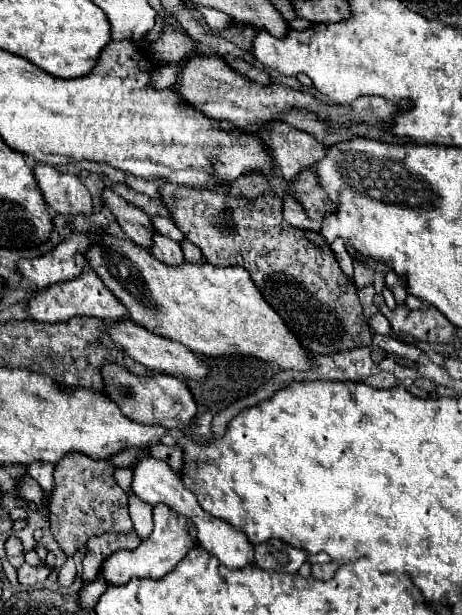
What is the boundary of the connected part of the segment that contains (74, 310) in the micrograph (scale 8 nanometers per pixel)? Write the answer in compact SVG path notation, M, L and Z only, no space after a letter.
M85 271L81 277L71 279L71 281L61 281L55 283L51 287L47 287L45 291L37 293L31 303L29 303L29 315L35 321L41 323L65 323L71 317L97 317L103 319L105 323L113 325L123 321L125 317L129 317L129 311L125 309L125 305L105 287L105 283L101 281L101 277L95 271Z

